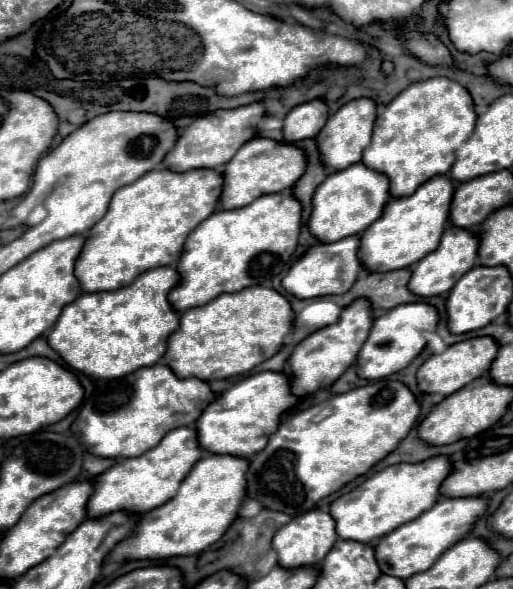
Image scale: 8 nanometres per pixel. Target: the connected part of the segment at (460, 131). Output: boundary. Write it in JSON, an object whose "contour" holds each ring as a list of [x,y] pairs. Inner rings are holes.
{"contour":[[[449,78],[415,82],[385,106],[361,162],[389,176],[393,196],[411,196],[429,178],[449,172],[457,148],[473,134],[475,122],[477,114],[467,88]]]}

